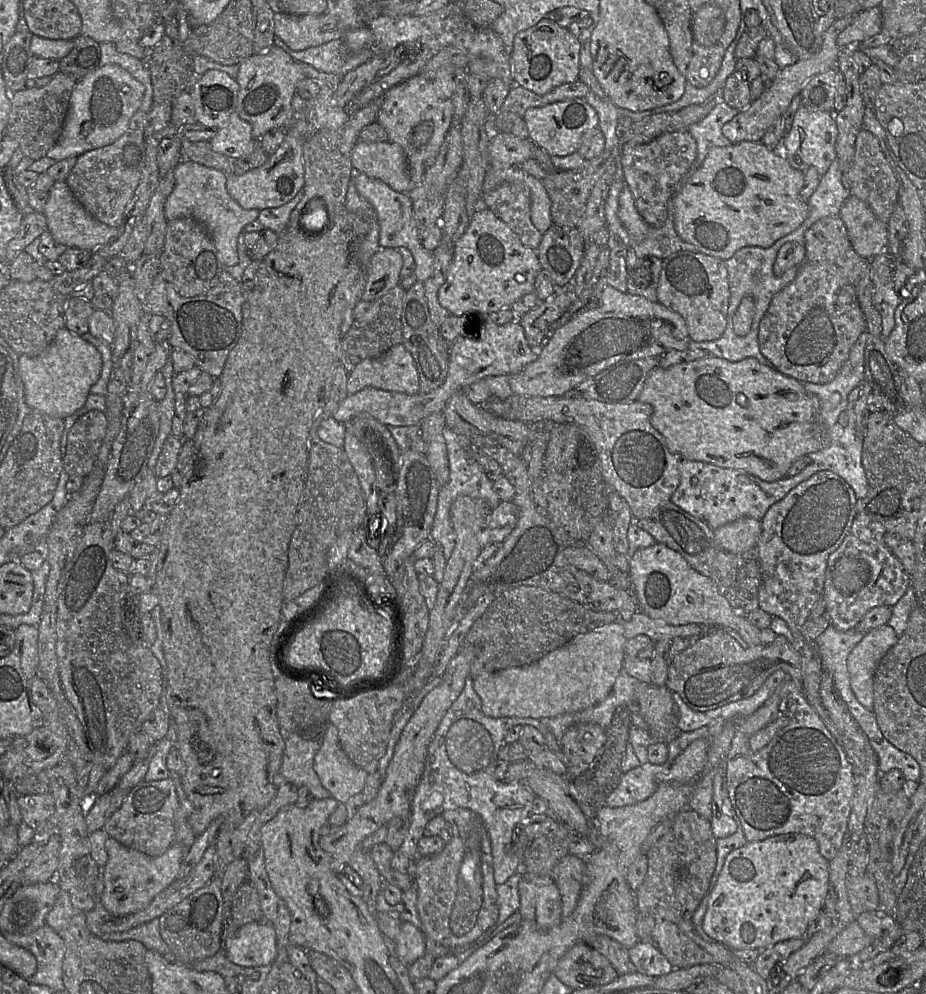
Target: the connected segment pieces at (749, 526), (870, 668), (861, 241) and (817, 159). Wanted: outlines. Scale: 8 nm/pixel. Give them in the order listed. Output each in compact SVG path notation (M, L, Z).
M742 517L713 530L718 546L727 552L741 555L754 548L761 535L761 521Z
M884 624L865 633L848 656L847 669L851 689L857 700L867 709L873 710L874 706L875 670L898 639L894 629Z
M850 195L840 208L839 217L857 255L872 259L885 252L888 243L887 224L879 220L865 202Z
M800 107L794 116L790 131L784 135L780 149L793 168L802 172L816 168L819 175L823 176L837 158L835 149L837 137L834 113L809 111Z

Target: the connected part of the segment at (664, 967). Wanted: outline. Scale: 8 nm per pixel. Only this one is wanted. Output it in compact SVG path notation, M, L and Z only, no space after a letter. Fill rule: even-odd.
M638 941L628 949L628 955L636 967L636 972L643 975L658 977L675 969L652 942Z

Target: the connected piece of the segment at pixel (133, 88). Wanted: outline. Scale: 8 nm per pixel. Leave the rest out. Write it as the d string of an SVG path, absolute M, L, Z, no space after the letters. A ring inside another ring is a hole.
M108 64L90 72L74 86L60 137L46 156L60 161L112 144L128 129L144 92L144 85L118 65Z

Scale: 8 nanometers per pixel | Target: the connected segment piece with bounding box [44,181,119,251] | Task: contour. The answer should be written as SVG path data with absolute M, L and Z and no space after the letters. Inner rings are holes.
M55 181L49 191L44 214L47 220L47 229L52 234L54 240L67 247L77 247L93 251L119 235L119 228L103 224L86 212L74 197L66 181Z

